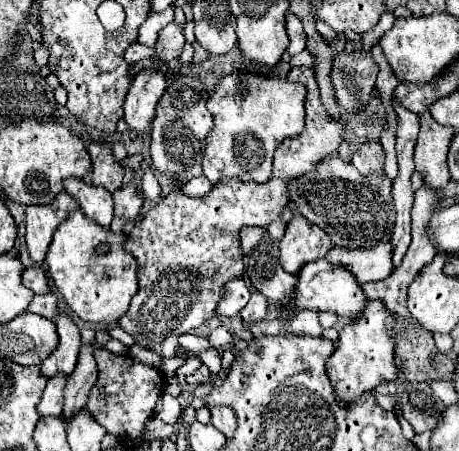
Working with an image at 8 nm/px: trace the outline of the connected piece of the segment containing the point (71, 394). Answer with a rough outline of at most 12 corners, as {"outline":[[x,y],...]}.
{"outline":[[80,347],[76,371],[64,387],[62,419],[84,407],[98,379],[90,347]]}

